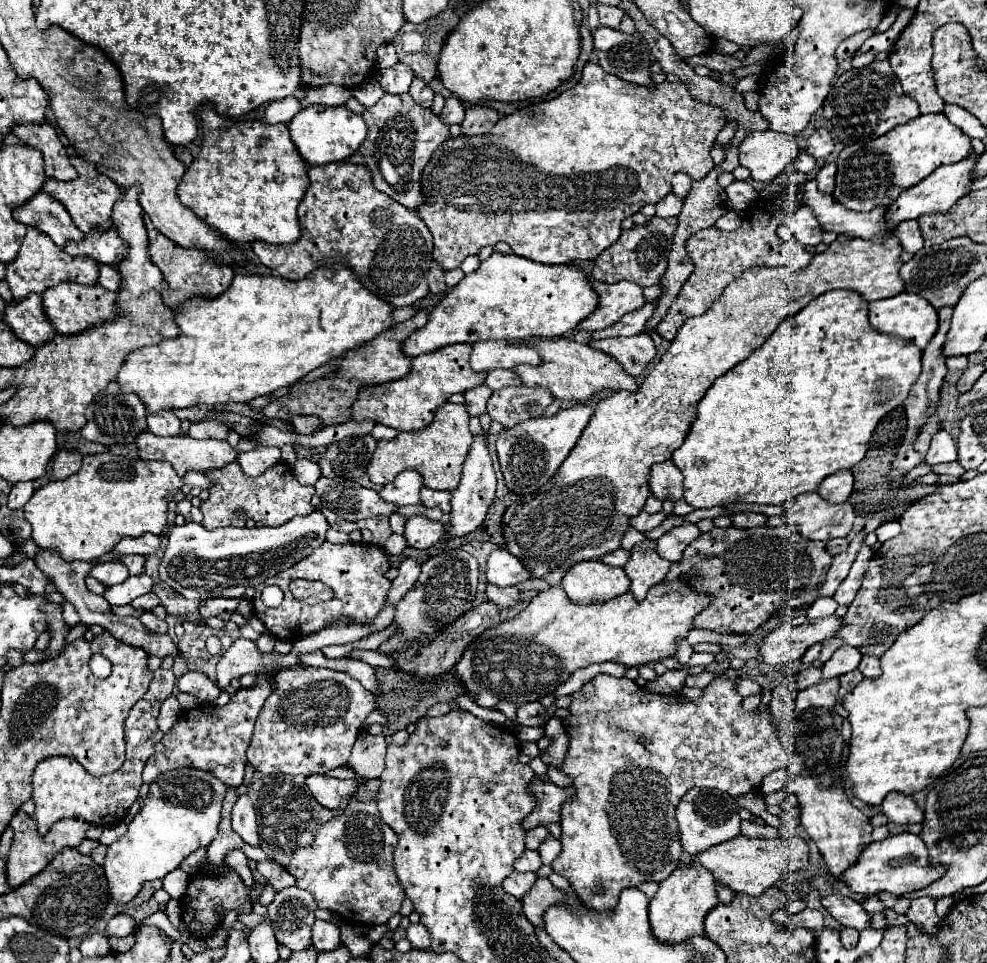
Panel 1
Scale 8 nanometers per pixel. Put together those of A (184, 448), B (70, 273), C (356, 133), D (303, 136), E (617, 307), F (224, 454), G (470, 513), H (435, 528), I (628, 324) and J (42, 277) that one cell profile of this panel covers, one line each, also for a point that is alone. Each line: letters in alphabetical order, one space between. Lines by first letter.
A F
B J
C D
E
G
H
I

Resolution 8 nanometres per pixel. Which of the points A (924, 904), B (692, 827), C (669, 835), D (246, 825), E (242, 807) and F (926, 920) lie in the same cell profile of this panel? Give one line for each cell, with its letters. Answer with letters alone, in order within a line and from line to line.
A F
B
C
D E

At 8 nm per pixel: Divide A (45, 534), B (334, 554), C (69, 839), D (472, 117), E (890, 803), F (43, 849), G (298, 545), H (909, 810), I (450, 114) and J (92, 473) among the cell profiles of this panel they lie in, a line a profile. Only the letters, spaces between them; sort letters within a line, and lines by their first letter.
A J
B
C F
D
E H
G
I

